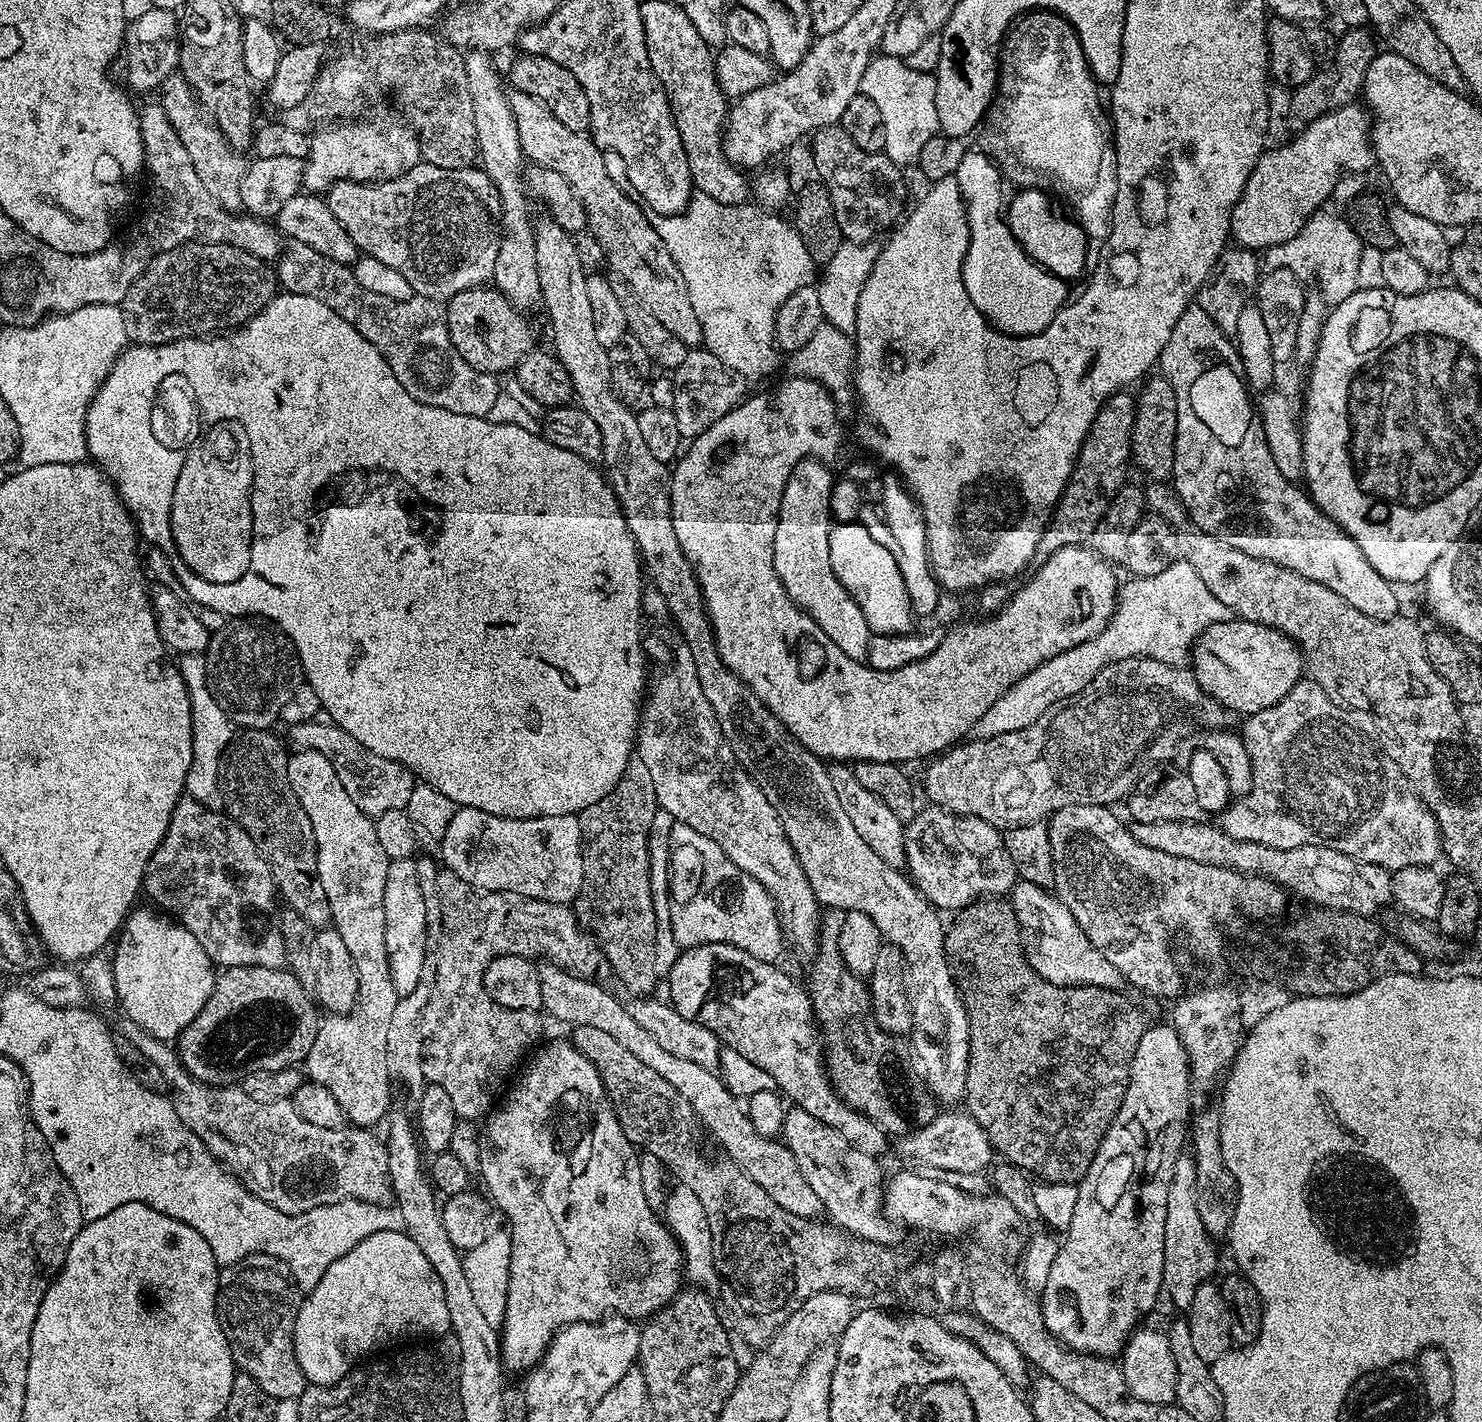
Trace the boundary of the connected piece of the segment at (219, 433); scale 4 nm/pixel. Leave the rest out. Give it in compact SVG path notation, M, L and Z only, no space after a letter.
M220 428L212 431L212 436L188 456L188 464L184 464L184 473L180 475L180 484L176 484L176 504L170 510L172 533L178 554L194 574L206 578L215 584L234 582L246 574L250 566L250 550L252 549L252 508L248 505L248 444L244 444L244 436L240 428Z

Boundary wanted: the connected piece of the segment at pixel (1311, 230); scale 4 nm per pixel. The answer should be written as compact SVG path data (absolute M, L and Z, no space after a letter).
M1321 210L1310 217L1302 226L1302 230L1298 230L1298 234L1294 234L1291 242L1283 245L1282 252L1284 256L1293 265L1306 264L1316 275L1316 280L1320 283L1318 294L1324 299L1325 305L1335 306L1342 303L1346 298L1350 298L1350 294L1358 291L1358 258L1360 257L1360 249L1362 247L1358 234L1353 230L1352 225L1348 223L1343 215L1335 216L1329 210Z

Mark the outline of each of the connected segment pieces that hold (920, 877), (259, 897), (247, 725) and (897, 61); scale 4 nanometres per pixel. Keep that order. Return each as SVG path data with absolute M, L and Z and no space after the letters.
M928 806L916 817L914 824L920 827L924 860L913 864L911 875L924 897L937 909L959 910L974 900L1000 898L1011 893L1018 879L1018 865L1008 853L1005 833L990 821Z
M195 798L177 801L162 842L158 850L154 850L144 871L143 891L148 891L153 905L159 906L165 913L175 913L179 923L202 942L213 965L221 969L242 966L284 968L286 949L278 912L276 916L278 887L275 871L243 826L231 815L223 816L216 810L215 807L200 804Z
M238 616L235 618L225 619L225 622L220 629L218 629L217 632L211 633L206 657L211 689L215 693L221 706L232 717L233 721L239 722L240 724L241 722L244 723L243 727L248 730L268 730L273 727L272 723L274 723L276 719L279 721L281 717L283 717L286 702L290 702L290 698L294 694L294 690L298 687L298 657L296 655L295 648L292 647L290 638L282 631L282 629L277 628L272 621L254 616Z
M887 54L873 55L862 74L859 91L868 96L882 114L882 148L895 164L915 165L922 146L940 132L936 110L936 82L931 75L908 65L907 59Z

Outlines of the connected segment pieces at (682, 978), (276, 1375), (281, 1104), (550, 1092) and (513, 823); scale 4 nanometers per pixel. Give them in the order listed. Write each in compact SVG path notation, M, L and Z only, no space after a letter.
M697 942L683 949L667 972L667 999L682 1018L706 1026L727 1043L729 1040L735 1051L766 1070L766 1074L774 1078L776 1088L788 1100L792 1099L795 1107L804 1108L828 1124L846 1143L873 1158L879 1157L879 1152L888 1148L882 1128L864 1113L844 1103L836 1093L828 1079L826 1053L807 991L801 985L799 988L780 966L734 944Z
M255 1252L233 1264L220 1268L220 1293L216 1295L217 1309L222 1313L228 1345L232 1348L232 1361L243 1375L254 1378L273 1401L298 1398L306 1387L302 1366L294 1354L294 1322L300 1309L301 1291L296 1287L290 1266L267 1252Z
M124 1018L121 1019L119 1035L123 1039L130 1041L134 1046L138 1046L138 1050L142 1050L142 1054L146 1054L146 1058L150 1062L154 1062L154 1066L158 1066L158 1070L163 1074L167 1087L172 1087L170 1091L170 1099L172 1105L176 1107L176 1112L182 1118L182 1122L186 1127L193 1132L204 1145L210 1150L210 1154L215 1156L253 1196L257 1196L262 1202L269 1204L279 1211L285 1212L286 1215L298 1215L305 1210L313 1207L314 1202L336 1202L341 1198L355 1198L359 1201L377 1201L380 1197L380 1191L385 1191L386 1181L388 1178L388 1150L383 1139L380 1140L375 1136L375 1131L359 1126L341 1126L336 1129L327 1129L323 1126L314 1126L313 1123L306 1121L302 1118L302 1114L292 1104L291 1099L281 1098L279 1100L261 1100L258 1096L252 1096L250 1093L245 1092L243 1087L240 1086L221 1086L218 1084L203 1084L198 1078L194 1078L182 1066L179 1056L176 1054L175 1047L169 1041L159 1040L154 1038L146 1030L142 1030L138 1026L138 1022Z
M567 1039L552 1040L549 1044L543 1044L541 1043L531 1053L530 1059L527 1061L527 1064L529 1063L528 1069L521 1074L520 1081L512 1089L510 1089L511 1087L507 1089L507 1092L509 1091L508 1097L506 1097L506 1092L495 1111L487 1117L487 1120L489 1119L488 1140L486 1136L486 1147L480 1153L480 1166L478 1169L478 1174L481 1174L485 1186L488 1187L486 1192L493 1205L503 1215L504 1212L508 1215L509 1226L507 1225L507 1227L510 1229L512 1238L510 1278L506 1290L506 1314L504 1315L503 1325L498 1332L498 1355L503 1367L509 1373L512 1371L524 1374L535 1368L552 1337L566 1326L571 1324L594 1324L609 1318L644 1322L655 1316L660 1309L665 1308L673 1296L682 1288L682 1283L680 1284L680 1280L682 1281L681 1245L672 1232L662 1223L661 1217L647 1202L643 1190L640 1156L638 1151L636 1152L635 1146L628 1144L632 1143L630 1137L628 1133L622 1130L622 1126L618 1122L616 1111L612 1109L612 1104L608 1100L598 1070Z
M459 807L452 821L442 832L444 841L440 844L440 852L444 858L443 867L449 872L453 872L458 878L462 878L462 882L466 882L471 888L483 890L485 892L502 892L517 898L525 900L545 900L551 904L571 905L576 899L576 895L580 893L582 886L582 878L584 877L584 839L582 838L582 830L580 829L579 815L571 816L534 816L528 818L510 818L509 816L495 816L494 814L486 814L477 808L461 808Z

